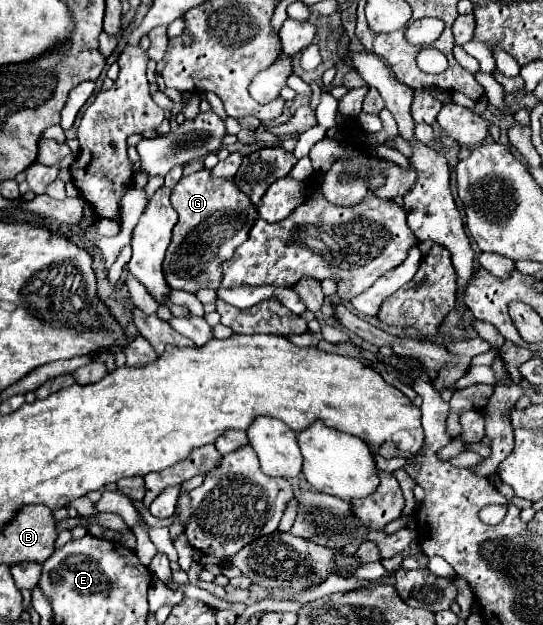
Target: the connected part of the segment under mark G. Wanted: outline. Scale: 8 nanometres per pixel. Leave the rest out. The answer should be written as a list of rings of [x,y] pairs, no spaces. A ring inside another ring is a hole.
[[[201,169],[183,177],[171,191],[171,205],[179,215],[173,239],[165,255],[163,273],[173,289],[197,293],[203,287],[217,289],[221,285],[221,263],[229,261],[235,249],[249,237],[257,221],[257,207],[235,185],[233,179],[215,179],[209,169]]]

